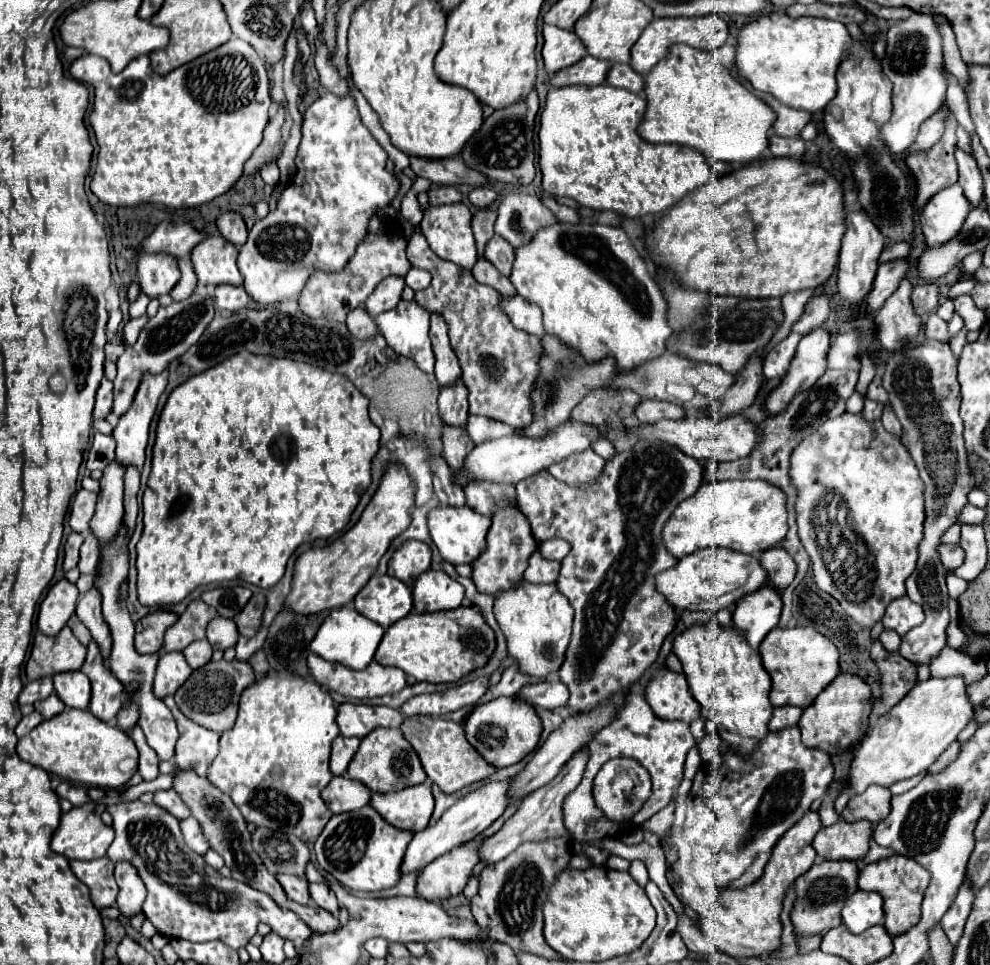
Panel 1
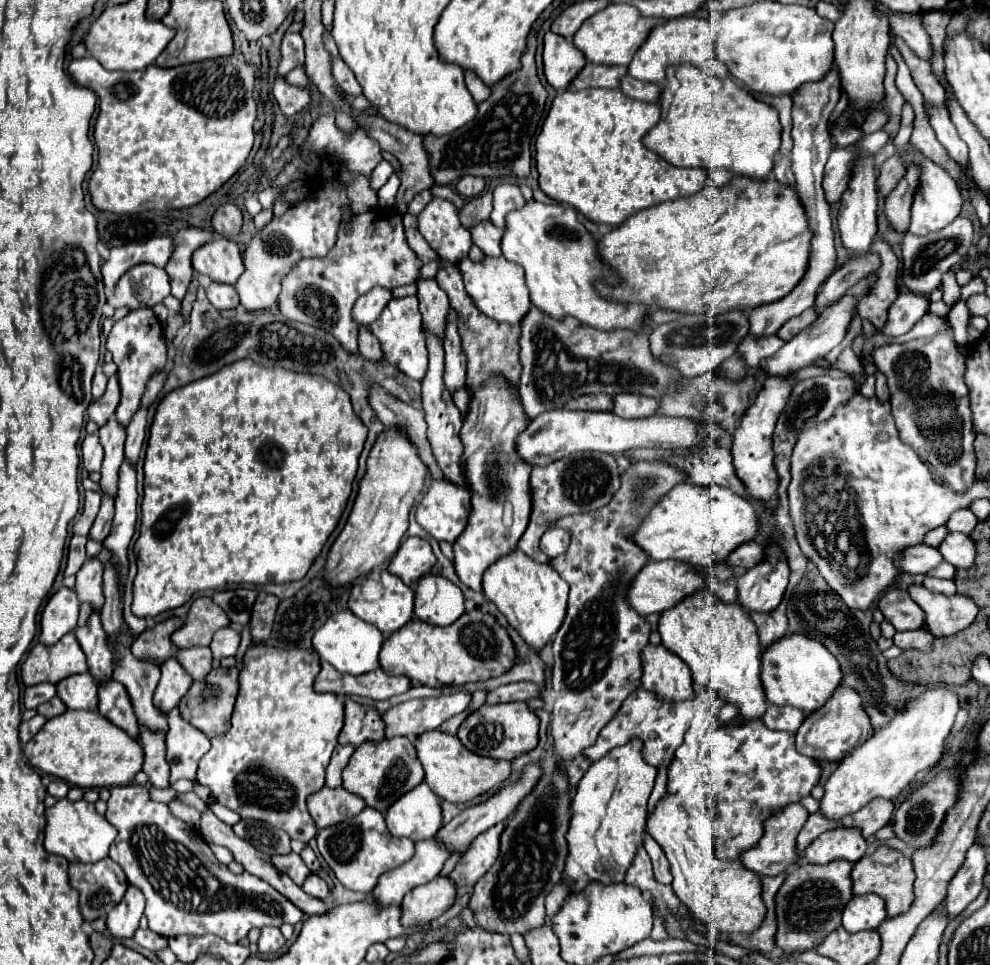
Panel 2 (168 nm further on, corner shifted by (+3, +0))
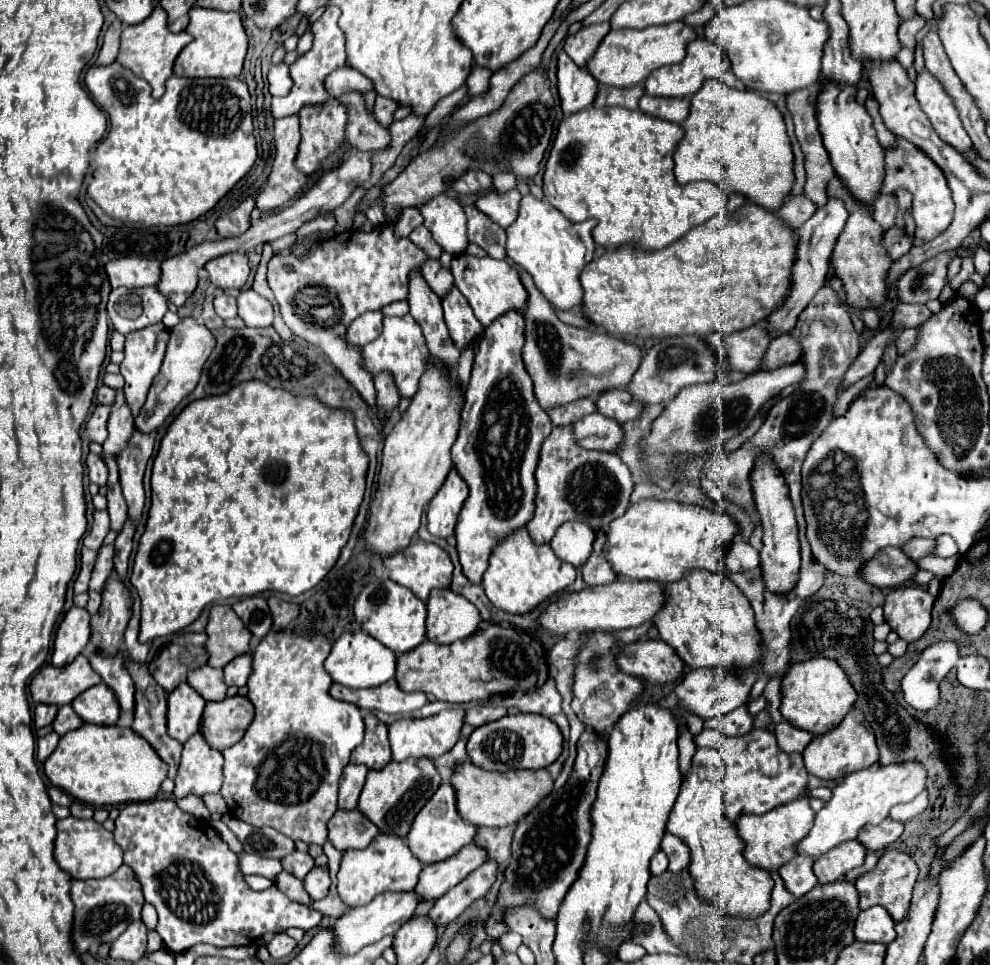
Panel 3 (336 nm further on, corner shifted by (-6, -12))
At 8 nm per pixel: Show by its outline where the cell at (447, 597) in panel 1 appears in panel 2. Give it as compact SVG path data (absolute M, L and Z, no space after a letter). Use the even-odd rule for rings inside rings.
M424 575L416 585L414 615L430 625L452 625L464 613L460 587L440 575Z

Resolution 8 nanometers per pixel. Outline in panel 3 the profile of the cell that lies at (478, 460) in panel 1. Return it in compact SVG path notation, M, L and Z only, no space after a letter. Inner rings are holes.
M601 413L579 419L573 425L573 435L579 447L603 453L617 453L625 439L621 425Z

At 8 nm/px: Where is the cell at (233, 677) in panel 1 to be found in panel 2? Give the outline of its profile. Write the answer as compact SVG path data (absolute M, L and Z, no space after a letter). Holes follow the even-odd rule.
M212 669L206 681L192 683L190 691L186 693L186 699L180 703L182 717L192 723L196 729L204 731L208 737L214 737L218 733L226 733L230 729L230 715L234 711L234 701L238 695L238 669Z

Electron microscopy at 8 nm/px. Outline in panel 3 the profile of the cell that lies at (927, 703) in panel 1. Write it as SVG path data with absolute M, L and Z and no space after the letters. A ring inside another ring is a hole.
M903 761L903 763L891 763L891 765L873 765L869 769L857 771L847 775L837 787L833 789L833 797L825 807L815 815L815 825L807 839L799 841L797 851L807 853L813 859L821 857L835 845L855 839L857 831L865 827L867 823L879 825L897 803L911 801L917 793L921 793L927 785L927 771L923 763L919 761Z

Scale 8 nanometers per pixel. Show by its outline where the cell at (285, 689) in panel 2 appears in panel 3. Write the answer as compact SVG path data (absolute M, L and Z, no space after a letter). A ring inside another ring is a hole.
M271 631L261 639L253 653L253 673L247 681L247 697L255 705L255 719L245 731L245 737L233 747L223 751L223 799L227 809L237 819L255 827L273 827L293 841L305 841L307 845L325 845L327 821L337 809L337 783L343 767L349 763L351 743L353 749L363 741L363 717L359 707L329 697L333 683L323 663L331 651L325 637L291 637L291 631Z

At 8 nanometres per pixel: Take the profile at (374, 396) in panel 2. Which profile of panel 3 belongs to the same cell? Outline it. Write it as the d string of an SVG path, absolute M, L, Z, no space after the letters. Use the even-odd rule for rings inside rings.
M385 223L379 227L373 227L369 233L367 231L343 231L335 235L331 241L317 245L311 255L303 261L295 259L293 255L275 255L269 261L269 271L267 271L267 281L271 291L275 293L275 301L281 307L281 315L285 325L301 339L309 341L311 345L319 347L329 361L341 371L341 375L361 393L365 403L371 407L371 413L379 417L377 401L375 401L375 387L373 387L373 375L369 371L363 371L363 359L361 359L361 349L355 345L349 345L345 339L347 327L351 325L353 319L363 315L365 311L377 311L389 305L389 301L401 301L407 299L409 295L409 279L413 271L423 269L423 263L429 257L415 247L409 239L395 239L395 225Z

